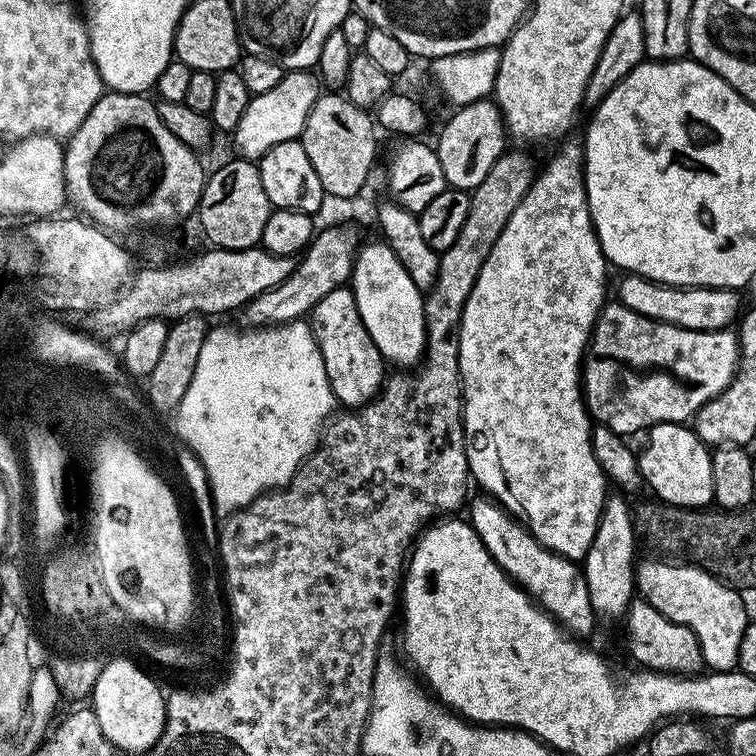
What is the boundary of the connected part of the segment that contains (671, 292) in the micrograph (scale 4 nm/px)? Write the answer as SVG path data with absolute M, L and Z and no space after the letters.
M635 274L621 277L620 285L616 288L620 295L617 296L619 303L651 320L661 320L686 330L713 332L735 325L742 312L741 293L731 288L680 288L677 284L660 284Z

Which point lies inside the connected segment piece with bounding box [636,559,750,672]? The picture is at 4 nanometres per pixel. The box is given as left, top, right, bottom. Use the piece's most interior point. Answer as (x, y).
(682, 592)

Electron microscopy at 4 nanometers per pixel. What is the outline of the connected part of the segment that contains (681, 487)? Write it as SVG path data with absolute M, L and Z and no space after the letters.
M656 424L647 429L648 445L644 448L644 453L639 453L640 472L644 475L645 485L657 492L663 503L678 504L681 508L702 508L713 503L712 479L710 478L710 462L712 454L709 445L702 443L697 438L695 431L684 424Z

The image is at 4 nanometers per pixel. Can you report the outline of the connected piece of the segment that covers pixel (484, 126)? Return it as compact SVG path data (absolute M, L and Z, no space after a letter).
M491 99L474 101L473 104L457 107L444 124L440 137L434 140L438 162L442 162L445 183L449 187L471 192L482 184L490 172L490 166L506 151L506 129L500 107Z

